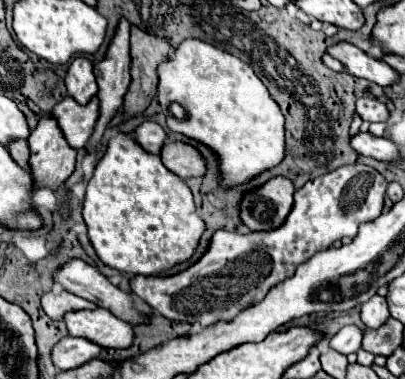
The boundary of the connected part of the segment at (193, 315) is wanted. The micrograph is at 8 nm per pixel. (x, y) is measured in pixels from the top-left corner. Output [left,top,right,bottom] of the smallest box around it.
[130,164,386,328]

